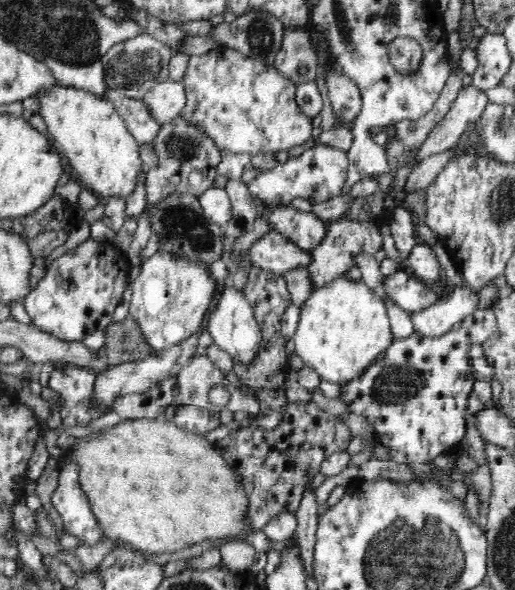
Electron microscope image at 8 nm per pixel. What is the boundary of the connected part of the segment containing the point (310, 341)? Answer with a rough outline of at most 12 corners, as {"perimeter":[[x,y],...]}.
{"perimeter":[[362,280],[319,286],[300,308],[295,351],[345,387],[394,341]]}

